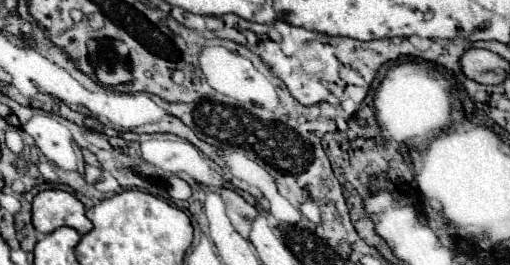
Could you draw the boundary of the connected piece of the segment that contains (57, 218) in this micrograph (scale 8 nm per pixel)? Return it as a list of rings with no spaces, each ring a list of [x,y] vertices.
[[[60,189],[40,191],[32,201],[32,225],[42,235],[48,235],[58,227],[72,227],[80,235],[88,233],[92,223],[84,213],[84,205],[72,193]]]

